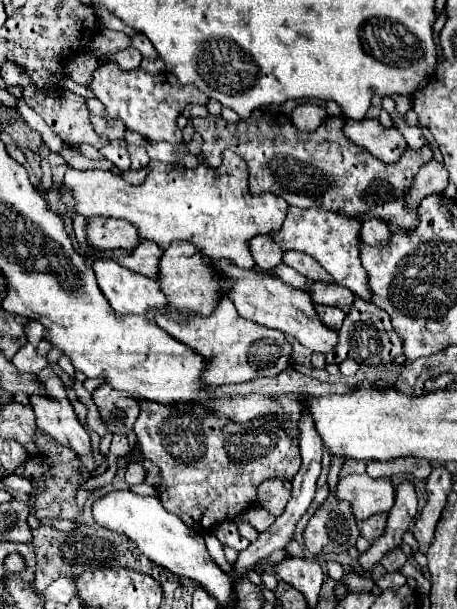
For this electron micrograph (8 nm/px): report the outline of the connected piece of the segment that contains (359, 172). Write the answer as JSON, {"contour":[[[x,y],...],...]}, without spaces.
{"contour":[[[254,110],[248,120],[238,122],[226,122],[222,116],[208,114],[206,118],[192,118],[192,124],[202,134],[202,154],[212,166],[222,162],[220,154],[224,148],[234,150],[246,160],[252,194],[272,192],[298,208],[324,206],[354,218],[378,218],[398,232],[412,230],[418,224],[418,206],[410,208],[406,194],[418,170],[434,158],[430,144],[422,148],[408,146],[398,162],[384,164],[340,134],[344,118],[328,116],[318,130],[308,134],[296,130],[282,112],[272,110]]]}

